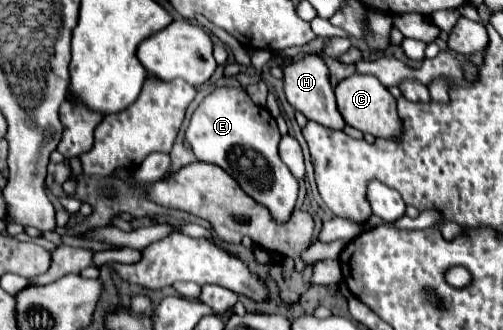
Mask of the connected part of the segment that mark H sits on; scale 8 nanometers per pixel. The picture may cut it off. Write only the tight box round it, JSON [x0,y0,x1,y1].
[283,55,345,129]

